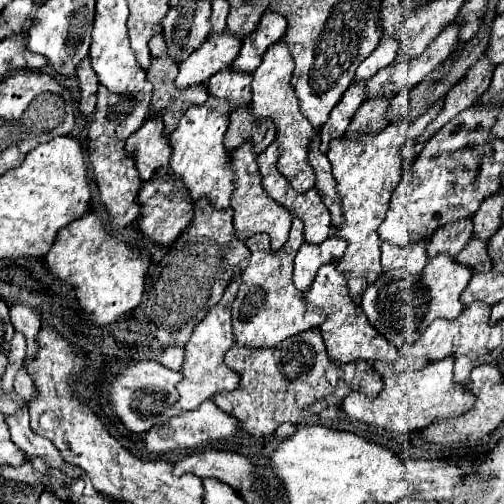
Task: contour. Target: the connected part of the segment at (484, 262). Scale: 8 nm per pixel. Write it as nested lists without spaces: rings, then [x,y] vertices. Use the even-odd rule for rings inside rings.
[[[473,237],[467,247],[457,255],[457,263],[469,263],[473,271],[489,271],[493,267],[489,255],[487,255],[487,243]]]

